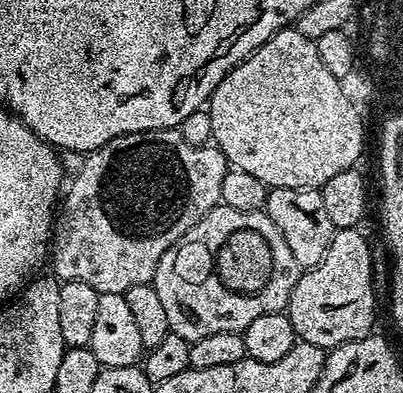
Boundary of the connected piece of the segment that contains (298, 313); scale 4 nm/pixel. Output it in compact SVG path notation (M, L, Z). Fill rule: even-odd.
M359 228L337 229L326 255L313 269L301 272L286 310L297 338L331 351L340 345L373 336L376 289L372 286L372 249Z

